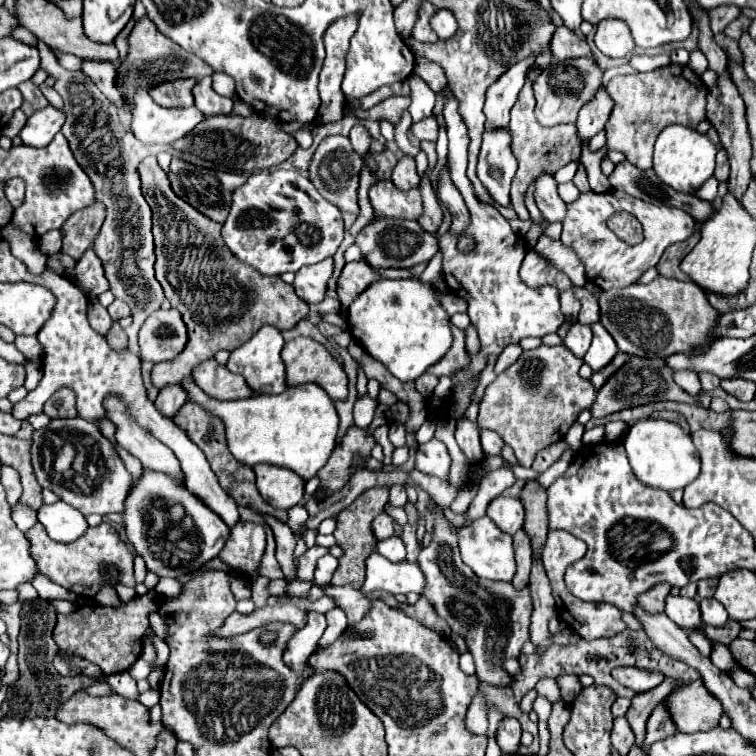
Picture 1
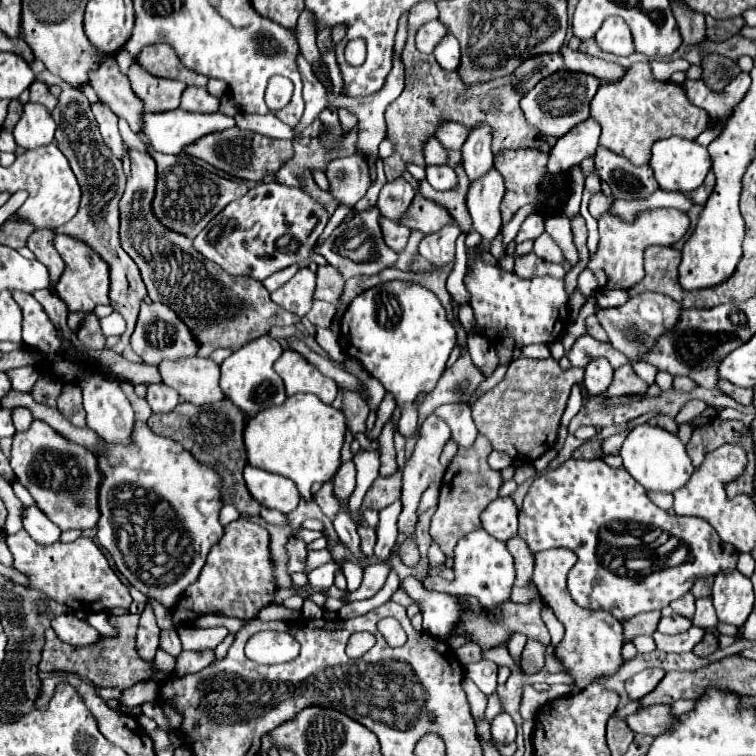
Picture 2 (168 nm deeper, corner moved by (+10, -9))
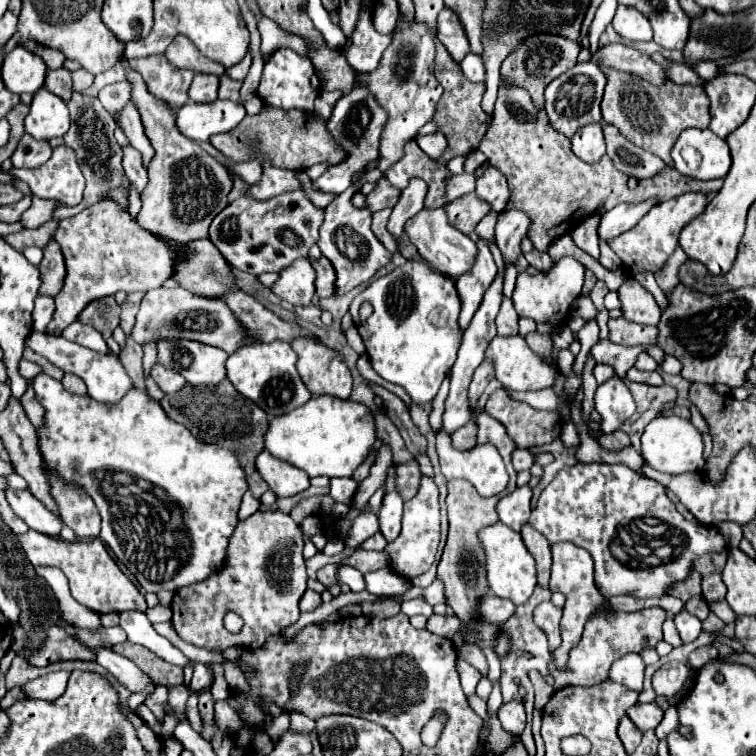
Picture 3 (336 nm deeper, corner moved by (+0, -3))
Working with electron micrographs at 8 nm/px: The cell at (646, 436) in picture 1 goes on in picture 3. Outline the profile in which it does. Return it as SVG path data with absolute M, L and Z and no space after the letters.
M676 415L670 417L656 417L652 419L644 433L642 433L642 457L644 461L664 473L686 473L686 471L700 471L704 469L704 457L702 457L702 433L688 421Z

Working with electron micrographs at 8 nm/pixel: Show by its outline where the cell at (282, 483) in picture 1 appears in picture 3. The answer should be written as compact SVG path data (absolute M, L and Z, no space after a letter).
M268 451L256 457L256 469L278 497L290 497L310 487L308 475L302 469L276 459Z

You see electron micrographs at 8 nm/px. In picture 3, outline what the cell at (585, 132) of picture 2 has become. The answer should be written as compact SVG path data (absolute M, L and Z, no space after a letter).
M598 123L586 125L580 131L576 131L576 135L572 137L572 149L586 163L600 161L600 157L606 153L602 125L598 125Z

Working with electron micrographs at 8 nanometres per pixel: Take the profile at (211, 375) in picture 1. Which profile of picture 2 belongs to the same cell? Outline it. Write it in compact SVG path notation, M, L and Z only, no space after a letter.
M188 357L180 361L164 361L160 365L164 383L178 391L178 395L194 405L212 405L224 397L218 379L220 369L212 359Z

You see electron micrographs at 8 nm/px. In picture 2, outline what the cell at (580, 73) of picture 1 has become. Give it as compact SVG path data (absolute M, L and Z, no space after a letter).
M558 71L558 73L552 73L550 77L544 77L530 93L526 93L522 97L520 105L522 105L522 111L530 125L540 129L544 135L562 137L574 125L578 125L580 121L586 121L590 117L590 101L596 95L598 85L600 85L600 81L586 73Z

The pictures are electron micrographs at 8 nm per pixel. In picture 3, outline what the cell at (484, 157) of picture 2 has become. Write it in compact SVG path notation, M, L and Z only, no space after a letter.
M488 167L484 171L484 175L476 181L476 195L482 201L490 203L490 207L496 213L502 213L508 199L510 199L510 191L508 191L504 175L500 171L496 171L494 167Z

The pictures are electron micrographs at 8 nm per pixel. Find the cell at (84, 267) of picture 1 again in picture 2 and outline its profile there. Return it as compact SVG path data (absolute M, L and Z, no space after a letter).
M56 235L56 249L62 255L66 269L56 283L58 297L68 305L70 311L92 311L96 305L108 303L108 265L82 241L68 235Z

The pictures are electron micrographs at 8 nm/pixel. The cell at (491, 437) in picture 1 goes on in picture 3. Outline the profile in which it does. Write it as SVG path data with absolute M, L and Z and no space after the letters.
M516 449L512 453L512 465L516 471L528 471L534 465L534 455L528 449Z

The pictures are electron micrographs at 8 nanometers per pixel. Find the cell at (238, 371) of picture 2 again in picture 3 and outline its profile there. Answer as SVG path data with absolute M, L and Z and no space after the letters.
M248 343L228 357L228 379L244 397L252 399L260 409L264 409L270 419L276 415L286 415L288 411L294 411L312 397L296 371L296 359L298 355L292 351L290 343Z

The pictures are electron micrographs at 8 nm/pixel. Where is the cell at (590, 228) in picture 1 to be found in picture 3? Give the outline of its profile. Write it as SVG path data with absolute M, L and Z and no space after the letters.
M684 193L678 195L676 199L658 203L648 211L648 215L644 215L644 219L640 219L640 223L636 223L636 227L612 239L610 247L618 253L618 257L622 259L630 275L638 271L658 271L678 247L680 229L686 223L690 223L694 217L698 217L706 209L706 205L708 205L708 197L704 193Z

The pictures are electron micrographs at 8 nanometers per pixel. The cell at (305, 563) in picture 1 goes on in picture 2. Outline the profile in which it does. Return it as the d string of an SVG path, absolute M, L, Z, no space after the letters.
M322 549L322 551L308 551L308 557L306 557L306 567L304 567L304 573L308 575L312 569L324 565L324 563L330 563L332 561L332 555L328 549Z

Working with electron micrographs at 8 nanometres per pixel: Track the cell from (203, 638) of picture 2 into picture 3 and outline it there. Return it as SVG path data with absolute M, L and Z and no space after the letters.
M212 685L210 687L205 687L200 691L194 692L194 694L191 695L187 701L187 705L186 705L187 718L192 728L199 734L201 734L201 731L202 731L202 720L198 710L198 699L202 692L204 691L210 692L211 688L212 688Z

